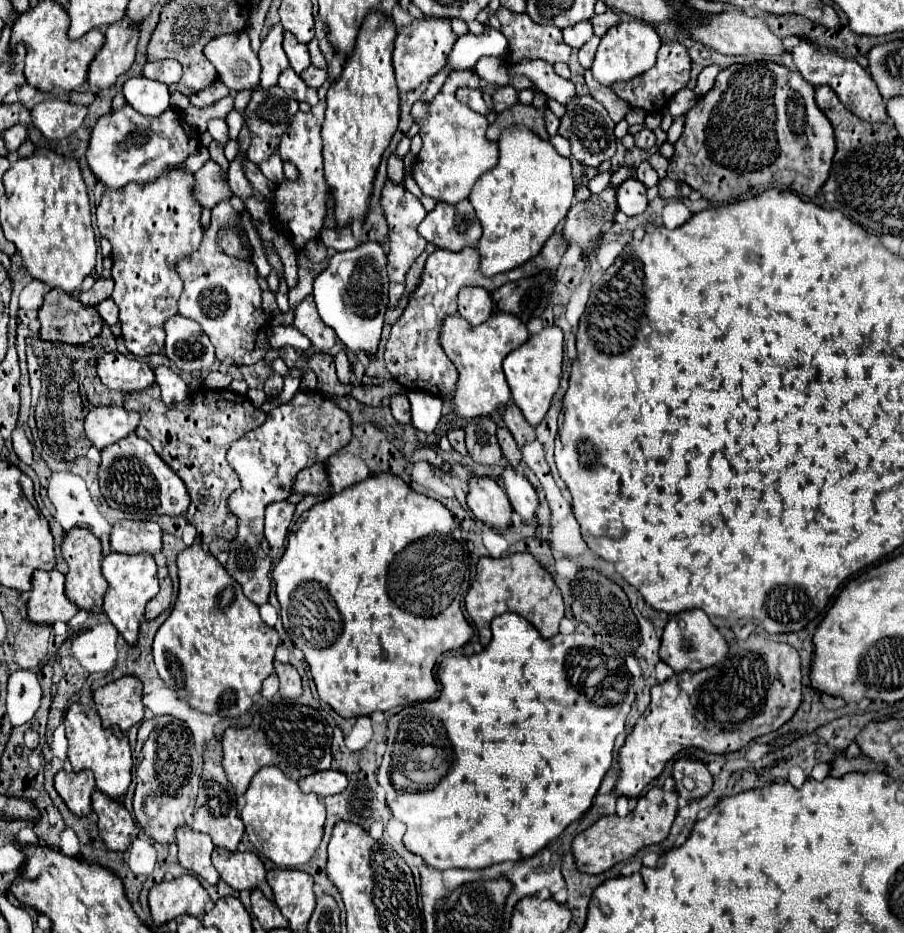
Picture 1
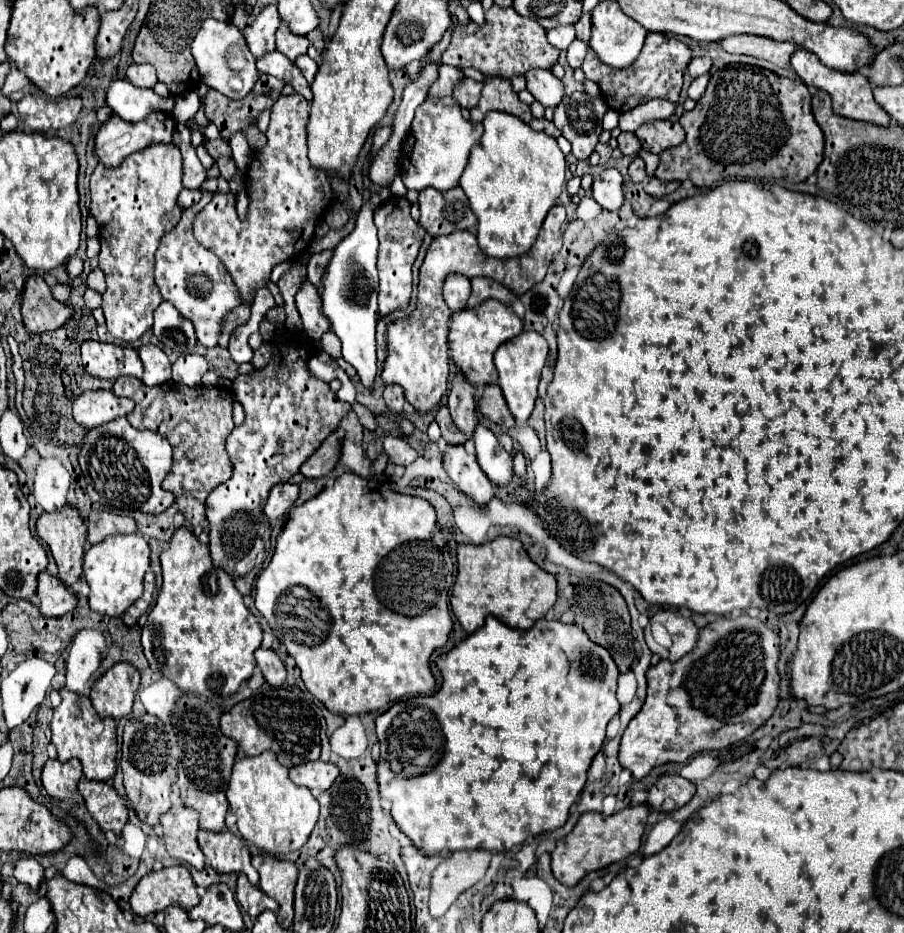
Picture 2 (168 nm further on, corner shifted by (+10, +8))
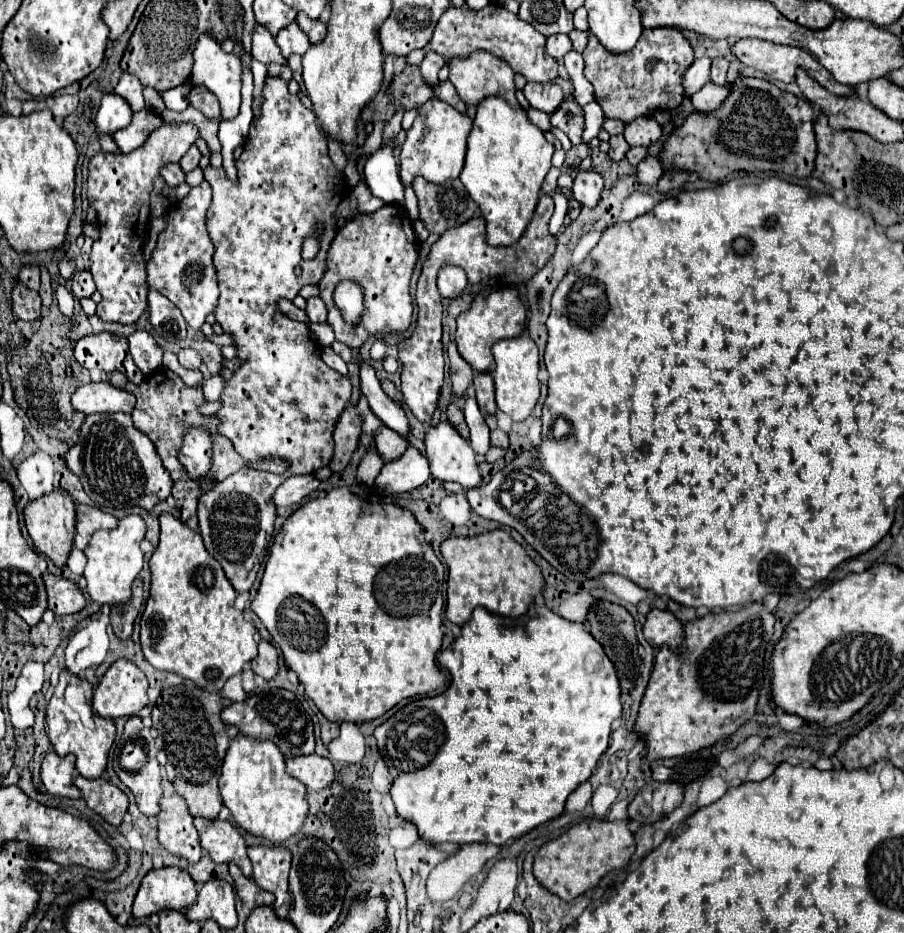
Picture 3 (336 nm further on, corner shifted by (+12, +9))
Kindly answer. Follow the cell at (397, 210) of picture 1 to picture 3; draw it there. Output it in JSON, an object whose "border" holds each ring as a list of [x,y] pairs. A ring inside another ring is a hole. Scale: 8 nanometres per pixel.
{"border":[[[382,206],[374,214],[360,214],[356,220],[344,224],[336,234],[328,252],[328,270],[322,278],[320,298],[328,306],[328,324],[336,332],[336,340],[352,350],[358,350],[370,336],[402,334],[412,320],[410,278],[418,258],[418,240],[410,218],[402,206]],[[354,280],[364,292],[364,312],[356,326],[344,322],[342,312],[334,304],[334,290],[338,282]]]}

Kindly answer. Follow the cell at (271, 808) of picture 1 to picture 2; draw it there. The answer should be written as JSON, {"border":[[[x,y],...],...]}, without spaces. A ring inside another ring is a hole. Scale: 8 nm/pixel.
{"border":[[[264,751],[258,757],[240,757],[234,763],[226,797],[244,841],[276,857],[298,851],[310,837],[320,813],[320,805],[310,789],[294,785],[288,777],[288,769],[274,759],[272,751]]]}

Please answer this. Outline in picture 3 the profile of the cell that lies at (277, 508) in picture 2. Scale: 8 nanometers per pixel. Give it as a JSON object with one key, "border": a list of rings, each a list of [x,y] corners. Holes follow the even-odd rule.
{"border":[[[290,476],[274,494],[276,506],[294,506],[300,504],[310,492],[318,490],[320,480],[314,476]]]}

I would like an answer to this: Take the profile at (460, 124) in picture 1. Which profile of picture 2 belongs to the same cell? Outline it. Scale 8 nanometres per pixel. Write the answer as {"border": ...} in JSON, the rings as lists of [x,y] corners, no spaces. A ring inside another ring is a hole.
{"border":[[[428,97],[414,115],[408,139],[400,153],[402,181],[408,189],[422,191],[434,187],[438,191],[448,191],[458,185],[462,171],[468,163],[470,149],[480,141],[484,133],[482,125],[466,121],[460,113],[460,105],[454,97]]]}

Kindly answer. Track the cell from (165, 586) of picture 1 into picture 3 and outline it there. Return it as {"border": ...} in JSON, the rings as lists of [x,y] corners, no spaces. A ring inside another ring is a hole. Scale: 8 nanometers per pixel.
{"border":[[[136,578],[136,582],[132,584],[132,598],[124,606],[112,608],[112,612],[110,612],[110,624],[112,624],[112,630],[114,630],[116,638],[120,638],[120,640],[130,638],[132,626],[134,626],[134,618],[138,616],[142,604],[144,604],[142,580]]]}

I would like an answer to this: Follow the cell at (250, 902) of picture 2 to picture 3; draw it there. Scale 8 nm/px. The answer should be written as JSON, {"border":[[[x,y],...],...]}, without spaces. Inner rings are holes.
{"border":[[[232,862],[230,864],[230,876],[234,878],[234,888],[236,888],[236,894],[240,896],[242,904],[246,908],[256,908],[256,906],[270,906],[274,902],[274,896],[266,890],[262,890],[252,878],[246,878],[240,868]]]}

